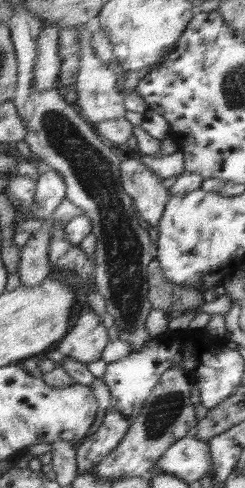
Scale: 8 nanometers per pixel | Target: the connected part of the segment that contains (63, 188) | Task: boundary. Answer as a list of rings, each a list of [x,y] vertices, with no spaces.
[[[42,170],[38,182],[37,203],[33,212],[35,219],[46,219],[54,215],[54,211],[66,201],[67,183],[58,170]]]

